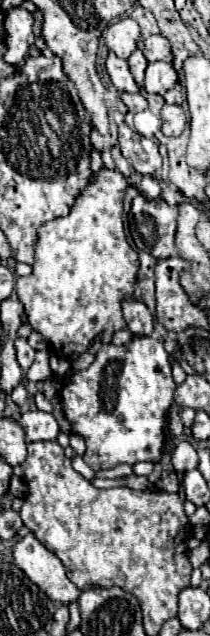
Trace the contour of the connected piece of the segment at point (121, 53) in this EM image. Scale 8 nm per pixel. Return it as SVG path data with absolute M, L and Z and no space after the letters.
M126 17L126 19L120 19L106 29L104 41L106 41L110 51L114 51L122 59L128 59L130 53L136 49L138 37L140 37L138 23L130 17Z

